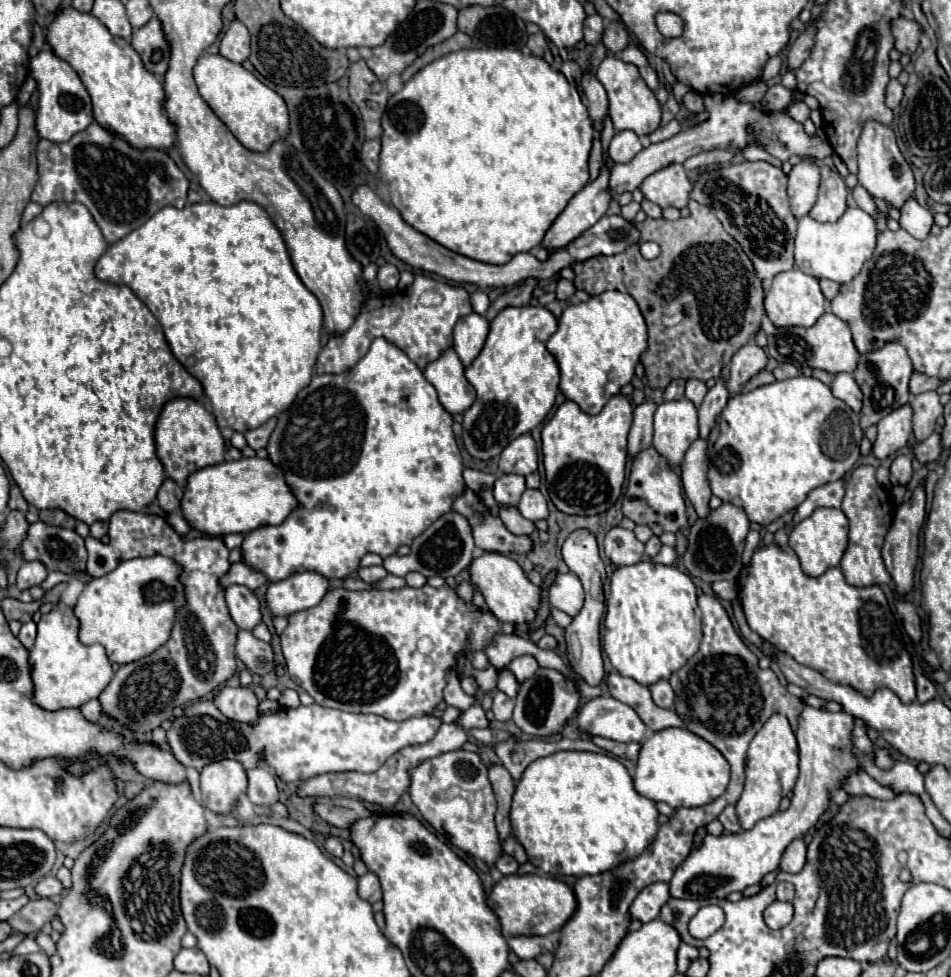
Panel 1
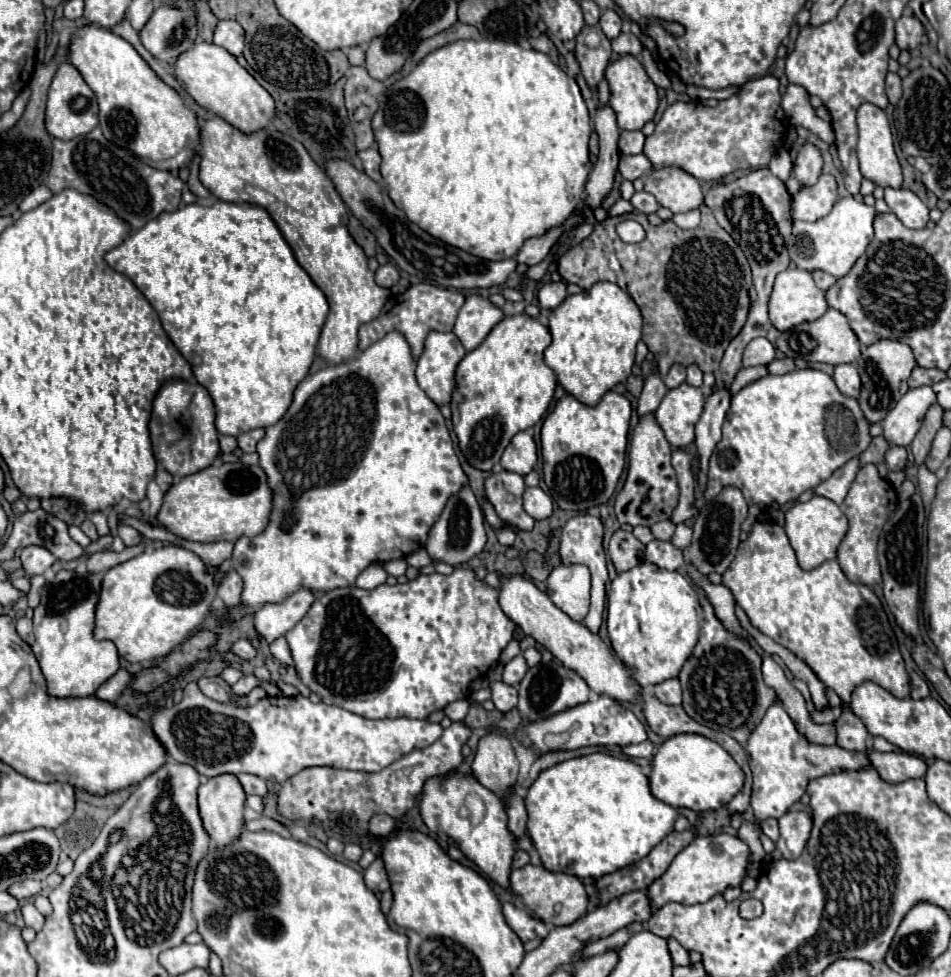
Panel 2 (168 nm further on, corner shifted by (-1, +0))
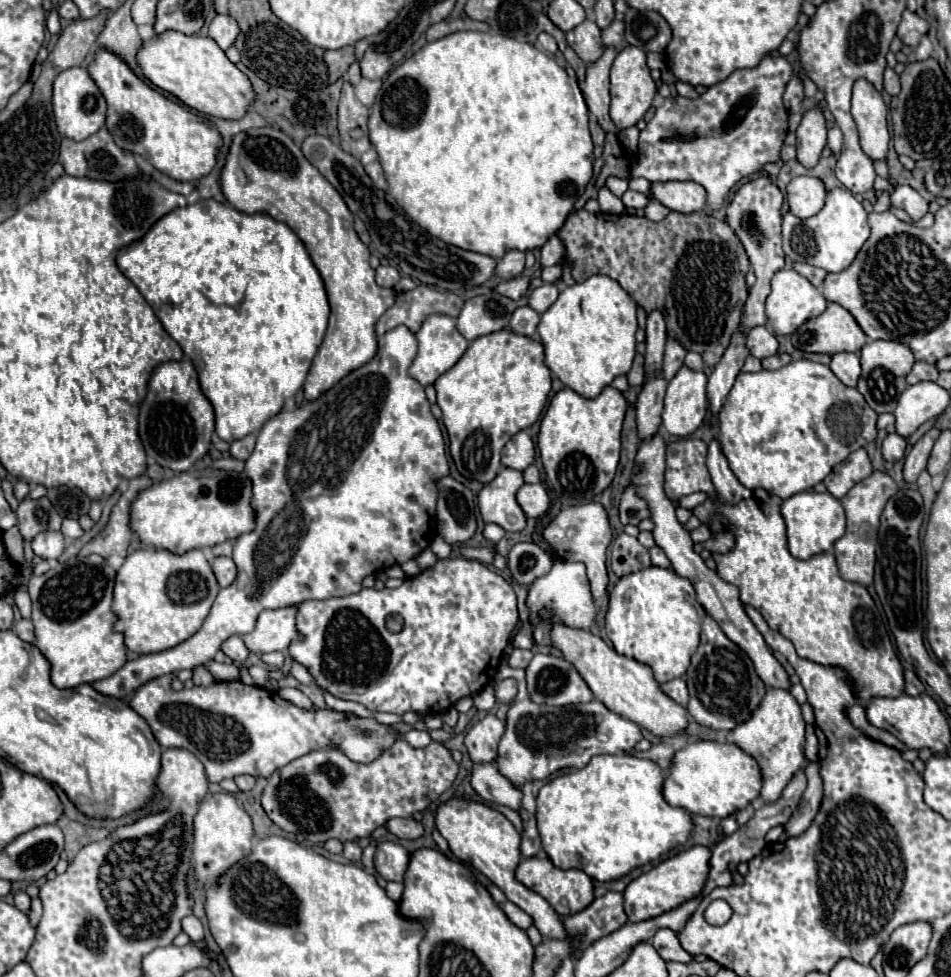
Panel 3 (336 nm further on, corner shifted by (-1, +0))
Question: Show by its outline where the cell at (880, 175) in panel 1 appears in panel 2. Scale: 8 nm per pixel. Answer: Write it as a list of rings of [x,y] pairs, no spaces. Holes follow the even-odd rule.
[[[862,104],[858,108],[858,128],[860,128],[858,160],[860,160],[862,176],[882,188],[902,188],[902,168],[900,168],[898,156],[894,152],[890,122],[888,122],[884,110],[880,110],[874,104]]]

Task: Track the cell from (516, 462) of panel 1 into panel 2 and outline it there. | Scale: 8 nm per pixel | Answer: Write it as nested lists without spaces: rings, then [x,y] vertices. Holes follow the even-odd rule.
[[[518,432],[512,438],[510,446],[504,450],[500,464],[504,470],[526,476],[528,472],[532,472],[536,460],[538,460],[538,450],[532,436],[526,432]]]

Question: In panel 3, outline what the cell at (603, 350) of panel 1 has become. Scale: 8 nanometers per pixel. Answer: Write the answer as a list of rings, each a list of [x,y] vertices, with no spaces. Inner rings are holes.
[[[608,276],[566,286],[538,324],[546,366],[584,398],[596,398],[616,376],[628,374],[636,354],[636,330],[636,302]]]

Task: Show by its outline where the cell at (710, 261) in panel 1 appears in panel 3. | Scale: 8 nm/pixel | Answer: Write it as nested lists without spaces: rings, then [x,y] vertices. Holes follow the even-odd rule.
[[[576,210],[564,222],[558,232],[560,240],[566,246],[564,262],[572,264],[572,278],[576,282],[584,282],[594,274],[604,274],[616,280],[638,304],[646,308],[646,312],[662,310],[666,316],[668,336],[676,338],[686,350],[698,352],[704,362],[714,368],[726,346],[730,344],[730,336],[736,330],[742,308],[748,298],[746,272],[750,270],[748,256],[744,252],[742,242],[734,234],[734,230],[708,214],[680,214],[670,212],[664,220],[652,222],[648,218],[630,216],[630,214],[590,214],[586,210]]]

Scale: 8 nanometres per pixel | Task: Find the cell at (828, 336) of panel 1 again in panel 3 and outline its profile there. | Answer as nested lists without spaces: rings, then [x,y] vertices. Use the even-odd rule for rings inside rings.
[[[828,304],[820,316],[802,324],[790,340],[798,350],[824,352],[832,356],[836,352],[858,354],[868,342],[868,336],[846,308],[840,304]]]

